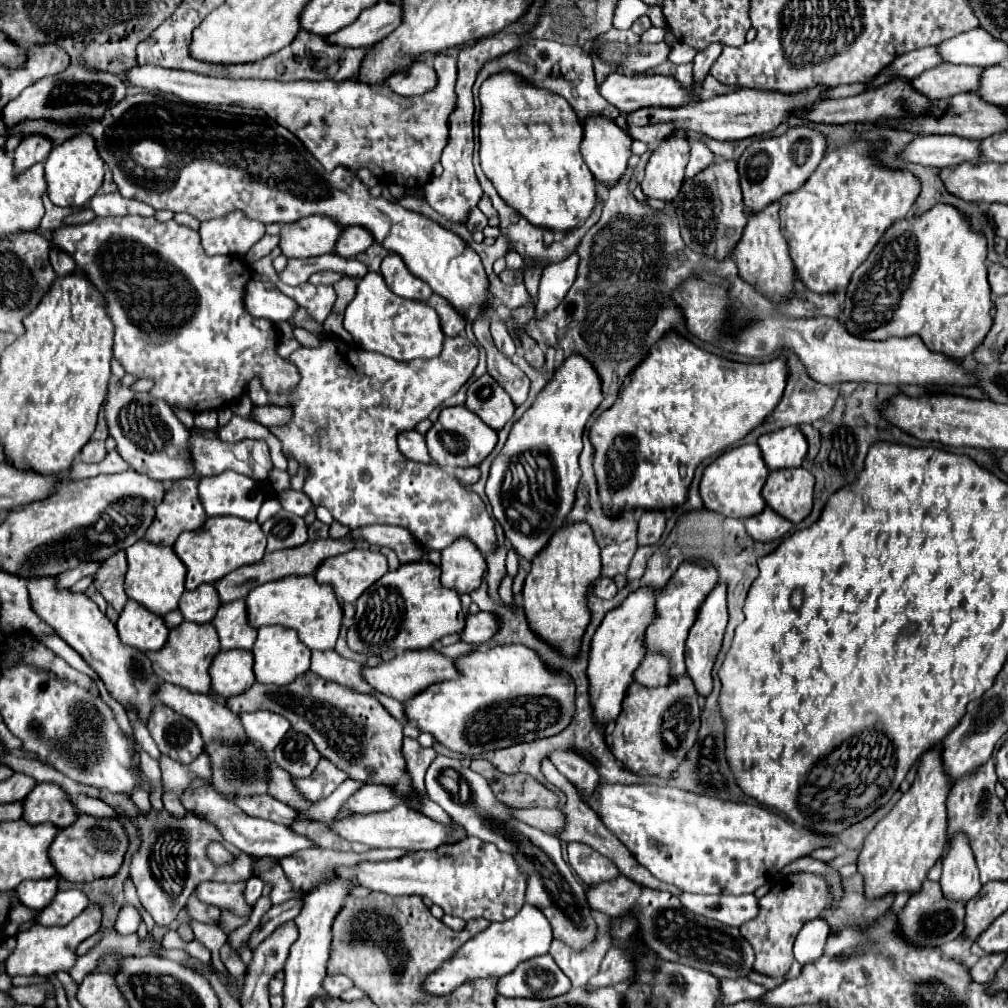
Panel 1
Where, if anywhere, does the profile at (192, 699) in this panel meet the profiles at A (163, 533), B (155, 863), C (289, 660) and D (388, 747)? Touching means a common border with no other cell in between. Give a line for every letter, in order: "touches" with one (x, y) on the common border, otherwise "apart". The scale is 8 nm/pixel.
A: apart
B: apart
C: apart
D: touches (229, 709)

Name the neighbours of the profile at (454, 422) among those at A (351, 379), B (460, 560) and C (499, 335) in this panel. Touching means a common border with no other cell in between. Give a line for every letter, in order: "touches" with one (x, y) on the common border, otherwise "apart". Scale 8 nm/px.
A: touches (442, 465)
B: apart
C: apart

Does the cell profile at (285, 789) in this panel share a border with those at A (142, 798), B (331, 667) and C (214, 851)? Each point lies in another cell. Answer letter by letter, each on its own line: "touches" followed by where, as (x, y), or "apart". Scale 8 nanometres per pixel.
A: apart
B: apart
C: apart

